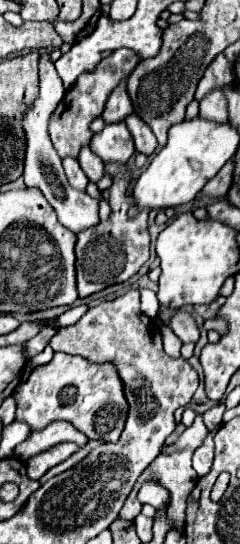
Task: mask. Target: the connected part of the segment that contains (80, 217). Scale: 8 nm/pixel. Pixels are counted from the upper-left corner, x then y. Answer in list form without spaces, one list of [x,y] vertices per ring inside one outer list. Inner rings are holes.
[[[42,53],[40,59],[40,97],[36,99],[34,107],[28,109],[28,113],[24,115],[24,131],[26,131],[26,139],[28,139],[28,147],[26,147],[26,163],[24,163],[24,183],[28,187],[38,187],[44,197],[48,199],[48,203],[54,207],[58,221],[68,227],[74,233],[80,233],[84,229],[90,229],[94,225],[100,223],[98,217],[98,201],[92,199],[88,193],[76,191],[68,185],[68,179],[64,175],[62,169],[62,159],[58,157],[56,149],[52,147],[50,139],[48,139],[48,119],[52,115],[52,111],[56,109],[56,105],[60,103],[60,99],[64,97],[64,85],[62,79],[58,77],[54,63],[48,59],[48,53]]]

